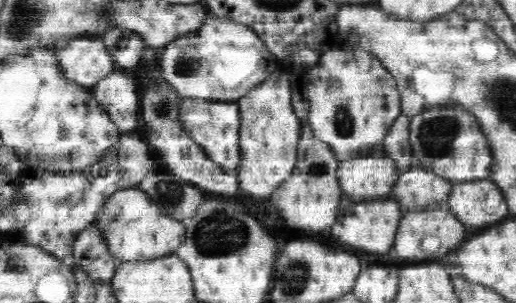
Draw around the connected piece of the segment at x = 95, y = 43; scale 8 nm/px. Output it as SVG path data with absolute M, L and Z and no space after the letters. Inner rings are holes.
M74 37L59 46L54 55L62 77L86 89L92 89L101 78L116 71L102 39Z

